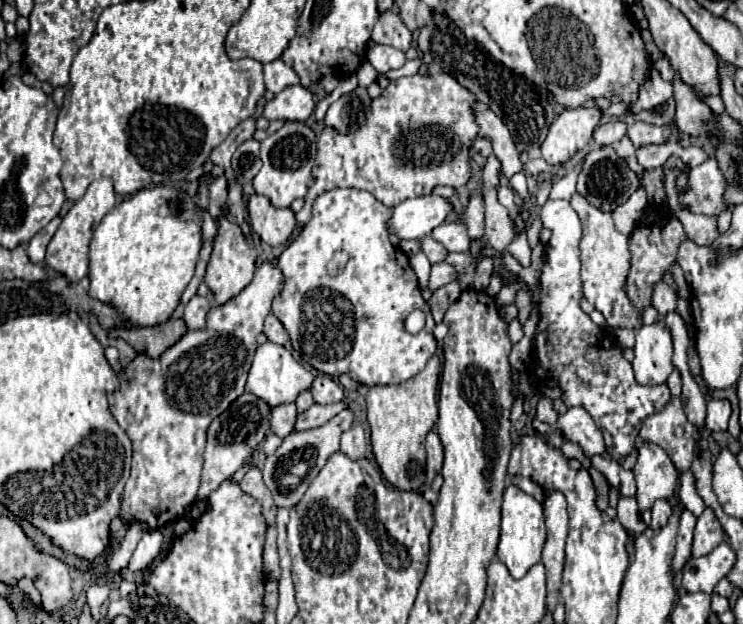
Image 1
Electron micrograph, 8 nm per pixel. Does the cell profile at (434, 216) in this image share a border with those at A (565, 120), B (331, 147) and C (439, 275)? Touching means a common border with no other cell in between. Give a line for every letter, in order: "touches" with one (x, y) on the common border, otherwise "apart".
A: apart
B: touches (412, 197)
C: apart

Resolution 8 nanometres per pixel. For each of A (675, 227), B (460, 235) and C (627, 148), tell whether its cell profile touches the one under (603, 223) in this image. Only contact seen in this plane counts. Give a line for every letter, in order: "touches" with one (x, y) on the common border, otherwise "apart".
A: touches (626, 278)
B: apart
C: apart

